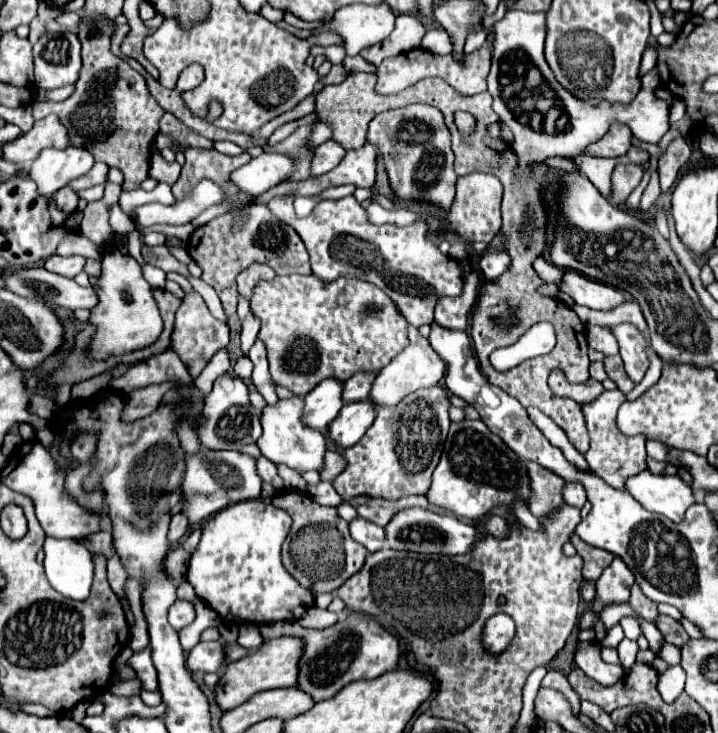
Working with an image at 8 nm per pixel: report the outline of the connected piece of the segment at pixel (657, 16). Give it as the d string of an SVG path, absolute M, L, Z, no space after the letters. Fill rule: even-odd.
M647 1L651 13L651 22L650 22L650 33L654 37L658 37L661 33L664 32L664 28L661 21L661 13L656 8L654 1Z

